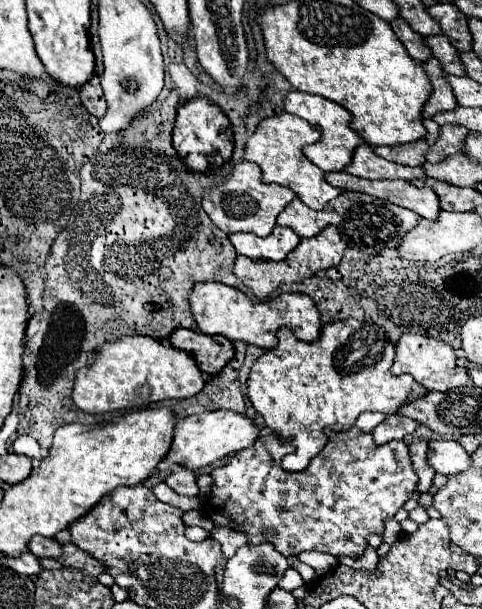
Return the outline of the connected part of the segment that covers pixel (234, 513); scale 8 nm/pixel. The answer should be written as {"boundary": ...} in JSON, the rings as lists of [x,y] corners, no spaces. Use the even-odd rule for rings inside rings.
{"boundary":[[[353,426],[353,428],[345,430],[345,432],[325,430],[325,434],[327,434],[327,444],[325,444],[325,448],[321,450],[321,454],[313,458],[313,462],[309,464],[307,470],[297,472],[297,474],[285,472],[283,466],[281,466],[283,456],[289,454],[289,450],[291,450],[291,442],[285,442],[285,440],[277,438],[277,434],[259,436],[251,448],[247,448],[247,450],[243,450],[243,452],[237,452],[237,454],[231,458],[229,464],[225,464],[225,466],[221,466],[221,468],[215,468],[215,470],[211,472],[211,476],[213,476],[213,486],[211,486],[211,488],[213,488],[213,490],[211,490],[211,498],[205,502],[203,514],[205,514],[207,518],[211,518],[215,526],[225,526],[225,528],[231,528],[231,530],[237,530],[237,532],[245,534],[249,544],[271,542],[285,558],[297,556],[299,552],[305,552],[305,550],[317,550],[317,552],[333,554],[333,556],[351,556],[351,558],[361,556],[361,554],[365,552],[365,548],[367,548],[367,540],[365,540],[365,538],[367,538],[369,534],[383,534],[383,522],[385,522],[387,518],[393,518],[395,512],[409,500],[411,492],[415,492],[417,474],[415,474],[413,468],[411,468],[411,458],[409,458],[409,452],[407,452],[407,444],[405,444],[403,440],[393,440],[393,442],[385,442],[385,444],[375,444],[373,436],[367,434],[367,432],[361,432],[357,426]],[[273,528],[275,528],[275,532],[277,532],[275,538],[273,538],[273,534],[271,534],[271,536],[267,534],[267,530],[273,530]]]}

